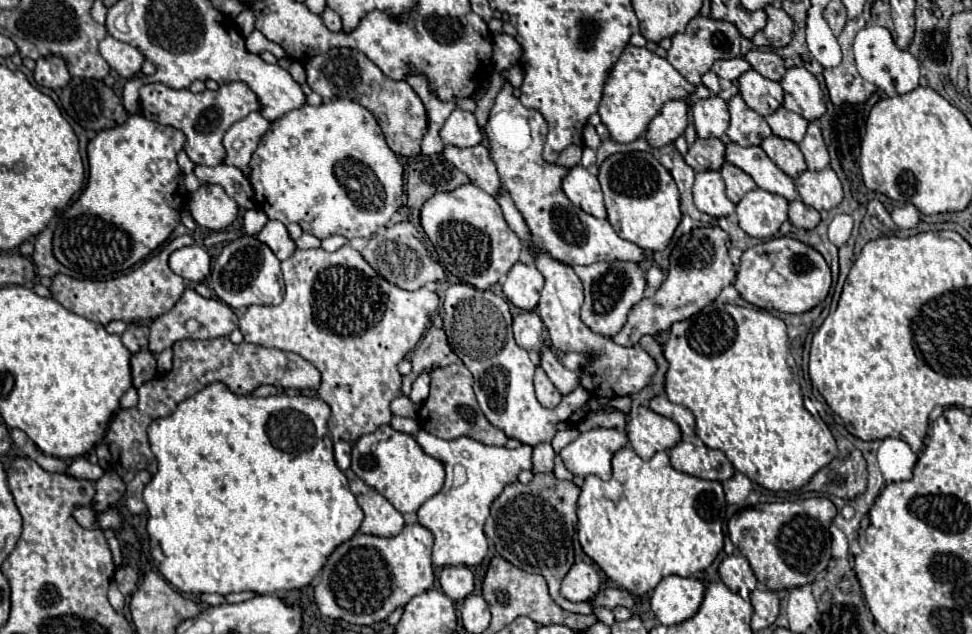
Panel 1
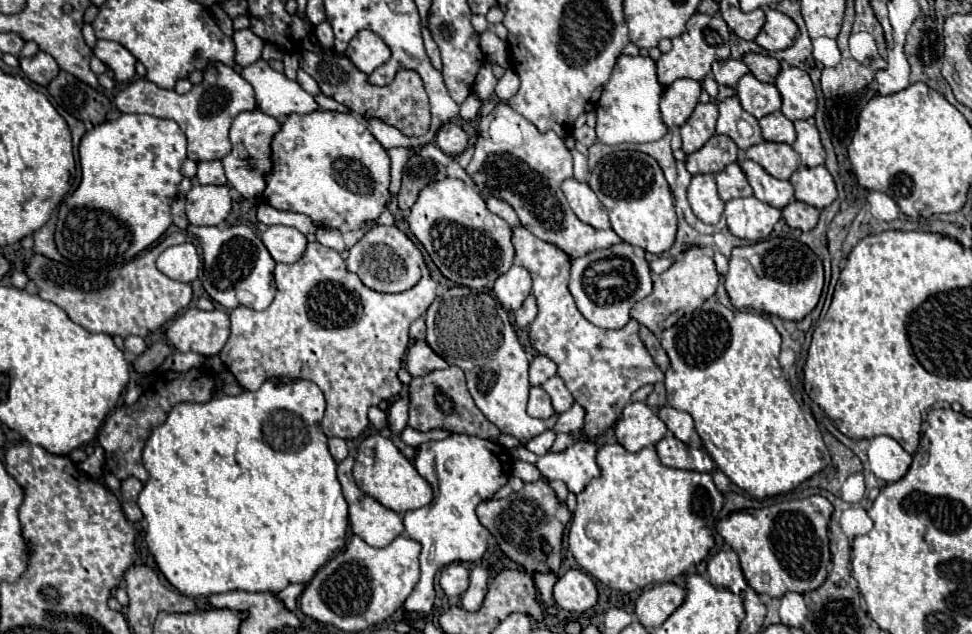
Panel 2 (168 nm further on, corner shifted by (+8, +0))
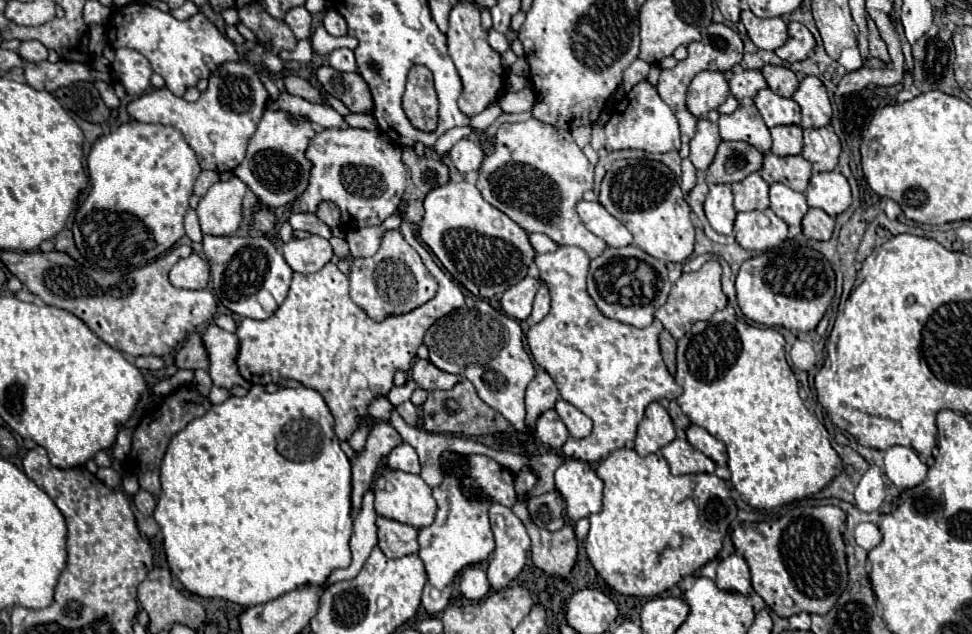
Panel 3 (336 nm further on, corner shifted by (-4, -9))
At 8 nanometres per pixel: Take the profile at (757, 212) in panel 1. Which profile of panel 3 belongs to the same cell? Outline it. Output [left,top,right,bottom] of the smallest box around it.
[734,208,788,250]

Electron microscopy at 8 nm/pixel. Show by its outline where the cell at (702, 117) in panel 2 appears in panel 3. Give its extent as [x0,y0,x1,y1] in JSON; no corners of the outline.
[690,118,722,172]

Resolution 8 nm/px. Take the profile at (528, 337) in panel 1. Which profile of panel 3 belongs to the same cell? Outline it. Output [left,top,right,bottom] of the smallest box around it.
[530,282,550,324]

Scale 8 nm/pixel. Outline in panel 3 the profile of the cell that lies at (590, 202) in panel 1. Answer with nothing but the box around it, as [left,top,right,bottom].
[578,202,632,248]

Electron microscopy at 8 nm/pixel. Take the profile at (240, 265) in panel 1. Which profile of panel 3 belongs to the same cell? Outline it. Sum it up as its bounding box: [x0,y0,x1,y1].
[202,236,292,320]

